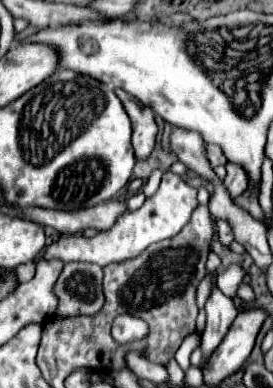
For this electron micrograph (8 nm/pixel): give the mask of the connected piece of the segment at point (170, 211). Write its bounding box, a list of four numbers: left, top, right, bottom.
[44,172,198,268]

